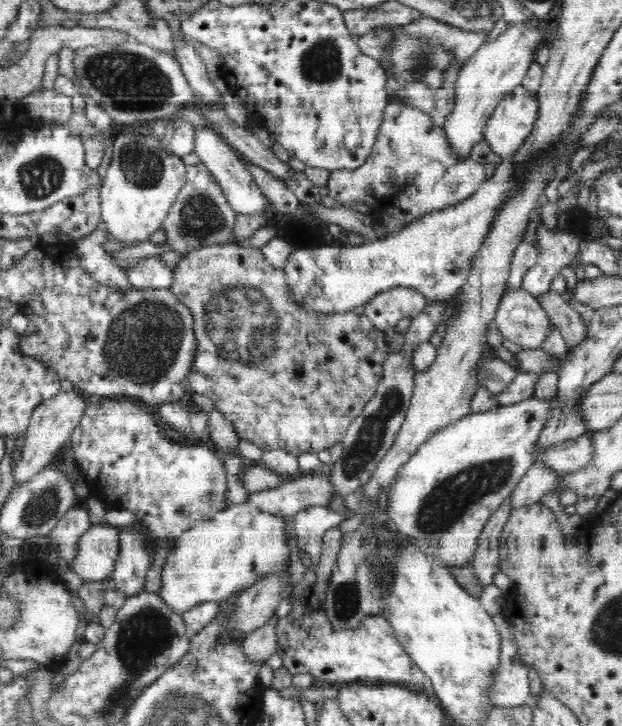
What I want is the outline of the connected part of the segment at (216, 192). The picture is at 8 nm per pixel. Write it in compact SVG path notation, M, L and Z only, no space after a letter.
M202 161L188 165L186 184L180 190L177 199L170 207L168 216L162 223L162 229L167 236L166 243L170 245L170 250L180 252L182 256L188 251L195 251L213 244L239 244L235 242L231 232L237 214L238 212L229 205L222 187L212 177L206 165Z

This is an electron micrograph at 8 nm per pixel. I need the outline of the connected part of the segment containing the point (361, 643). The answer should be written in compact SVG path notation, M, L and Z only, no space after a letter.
M317 580L297 598L291 611L280 618L276 625L276 653L282 658L283 666L295 674L311 674L316 679L322 680L324 684L342 685L347 683L361 684L398 684L404 687L433 694L431 680L422 672L418 665L410 658L402 643L396 638L394 629L390 626L388 619L382 616L366 616L356 630L334 630L330 621L326 618L323 604L325 603L326 591L330 586L327 581Z

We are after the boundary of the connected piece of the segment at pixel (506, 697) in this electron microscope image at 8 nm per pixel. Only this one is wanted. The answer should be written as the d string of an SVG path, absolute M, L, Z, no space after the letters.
M502 613L491 615L500 635L500 666L494 672L494 686L490 688L490 701L496 707L536 706L538 695L530 692L527 664L519 658L518 649L511 635L509 623Z

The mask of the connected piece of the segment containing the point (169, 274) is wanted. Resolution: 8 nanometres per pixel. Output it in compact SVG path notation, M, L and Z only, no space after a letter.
M160 255L146 256L137 262L137 265L126 270L132 287L146 290L147 288L167 288L174 280L174 267L162 262Z

